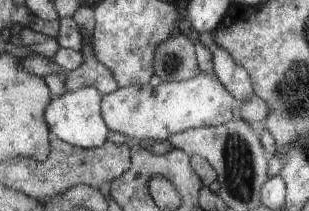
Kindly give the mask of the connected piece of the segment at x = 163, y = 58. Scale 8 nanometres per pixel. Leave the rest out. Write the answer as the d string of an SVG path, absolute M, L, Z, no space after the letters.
M169 36L157 46L153 68L163 82L187 82L195 78L199 72L195 46L185 36Z

